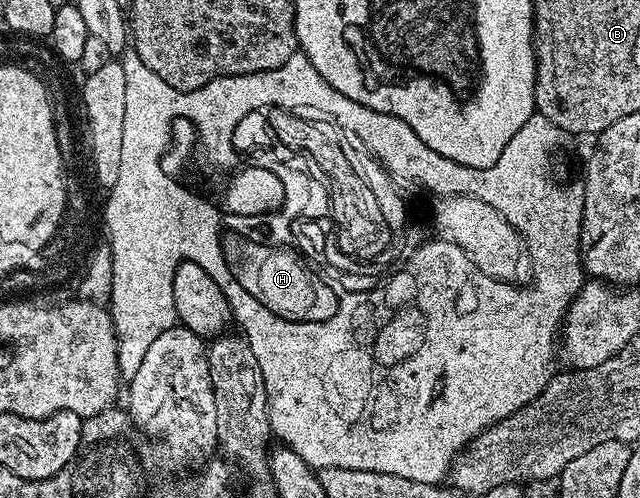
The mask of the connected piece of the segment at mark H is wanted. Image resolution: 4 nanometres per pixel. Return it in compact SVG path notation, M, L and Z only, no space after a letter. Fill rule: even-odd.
M228 237L226 239L226 253L228 253L230 261L238 263L236 273L240 277L240 281L258 299L262 299L268 307L272 307L274 311L280 311L282 315L308 321L308 313L316 309L316 303L328 301L330 291L327 291L325 285L316 283L315 277L307 274L305 267L302 267L290 251L266 250L264 247L250 249L245 245L236 244ZM242 253L244 253L244 267L242 267Z

